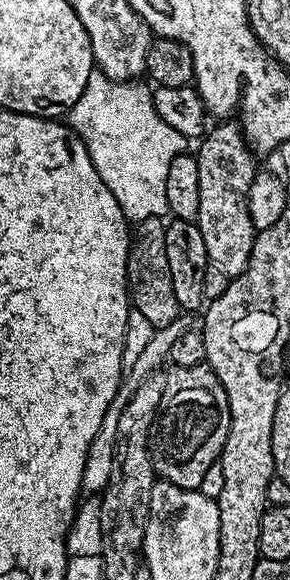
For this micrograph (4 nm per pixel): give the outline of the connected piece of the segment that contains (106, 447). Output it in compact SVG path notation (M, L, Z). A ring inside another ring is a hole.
M182 313L170 325L157 328L154 337L150 339L150 343L146 345L141 356L138 357L132 368L129 368L129 371L121 380L114 399L107 407L106 417L103 418L99 433L95 435L95 439L91 442L90 449L87 451L81 485L81 490L85 494L103 492L104 487L109 483L110 471L113 469L114 438L117 437L118 422L122 415L122 410L126 409L127 402L134 397L134 394L143 385L144 381L152 376L154 372L161 370L165 366L163 363L169 360L170 348L173 343L178 341L185 331L194 327L194 321L191 321L191 319L193 318L189 314Z

